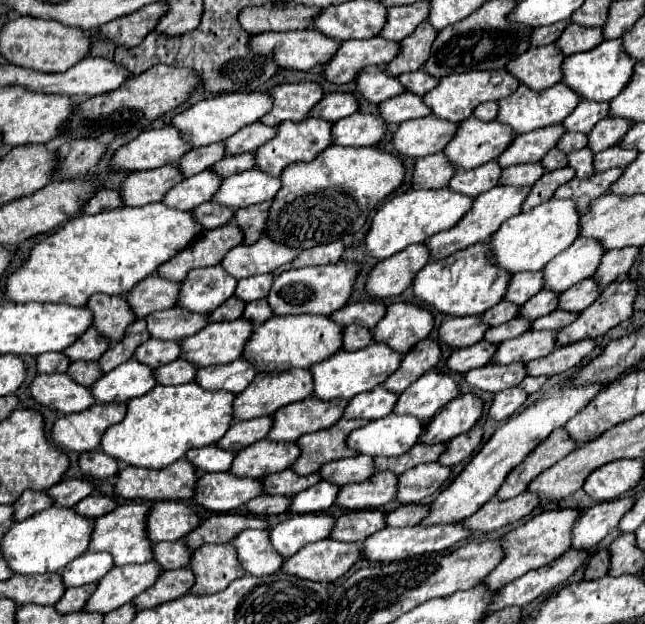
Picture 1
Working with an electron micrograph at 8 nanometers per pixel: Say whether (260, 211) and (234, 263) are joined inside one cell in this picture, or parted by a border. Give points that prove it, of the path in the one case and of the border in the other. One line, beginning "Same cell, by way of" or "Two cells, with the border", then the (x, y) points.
Two cells, with the border (243, 243), (247, 245), (255, 244), (261, 237), (263, 237), (263, 235), (265, 235)

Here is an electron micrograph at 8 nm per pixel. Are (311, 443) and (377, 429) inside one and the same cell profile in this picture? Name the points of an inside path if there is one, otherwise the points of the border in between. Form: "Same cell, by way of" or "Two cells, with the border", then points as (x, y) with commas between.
Two cells, with the border (358, 454), (357, 450), (349, 447), (347, 441), (354, 430), (366, 426), (369, 421)

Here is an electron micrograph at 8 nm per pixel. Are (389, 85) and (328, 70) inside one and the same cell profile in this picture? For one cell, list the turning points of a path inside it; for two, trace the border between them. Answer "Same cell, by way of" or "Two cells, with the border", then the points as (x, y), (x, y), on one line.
Two cells, with the border (355, 81), (355, 79), (359, 75), (361, 75), (361, 71), (365, 70), (367, 67), (370, 67), (371, 65), (382, 65), (383, 67)

